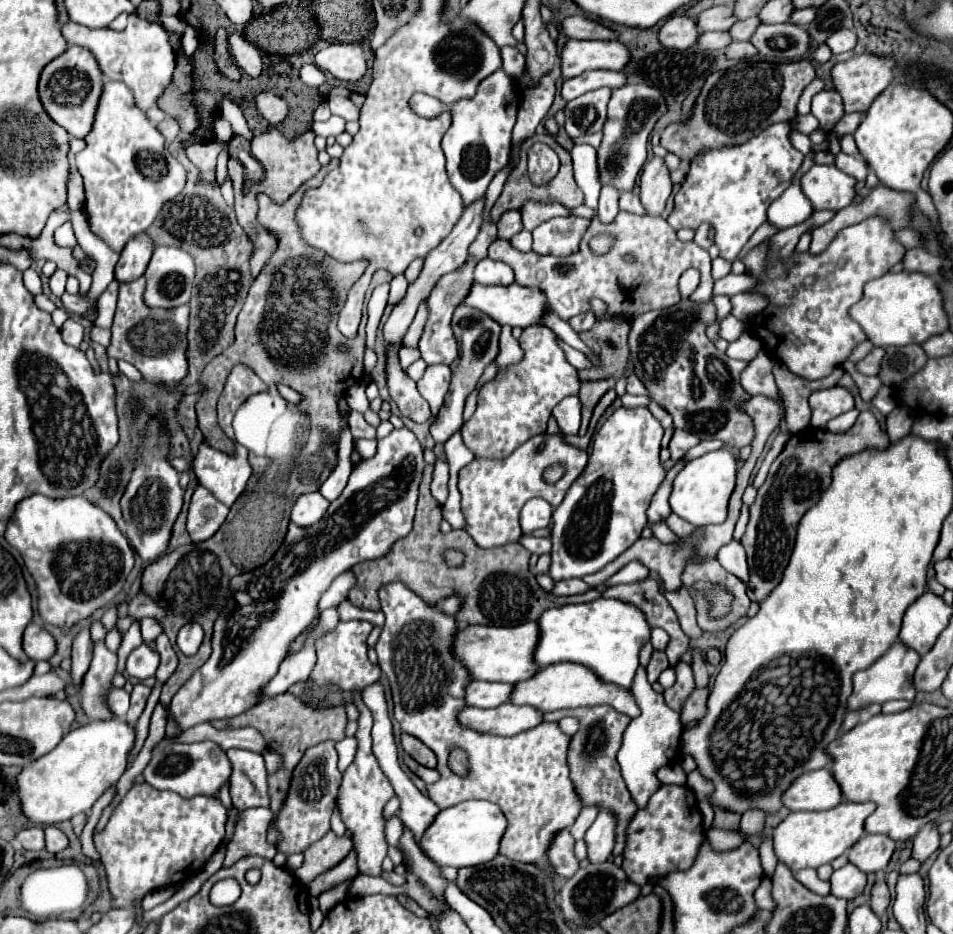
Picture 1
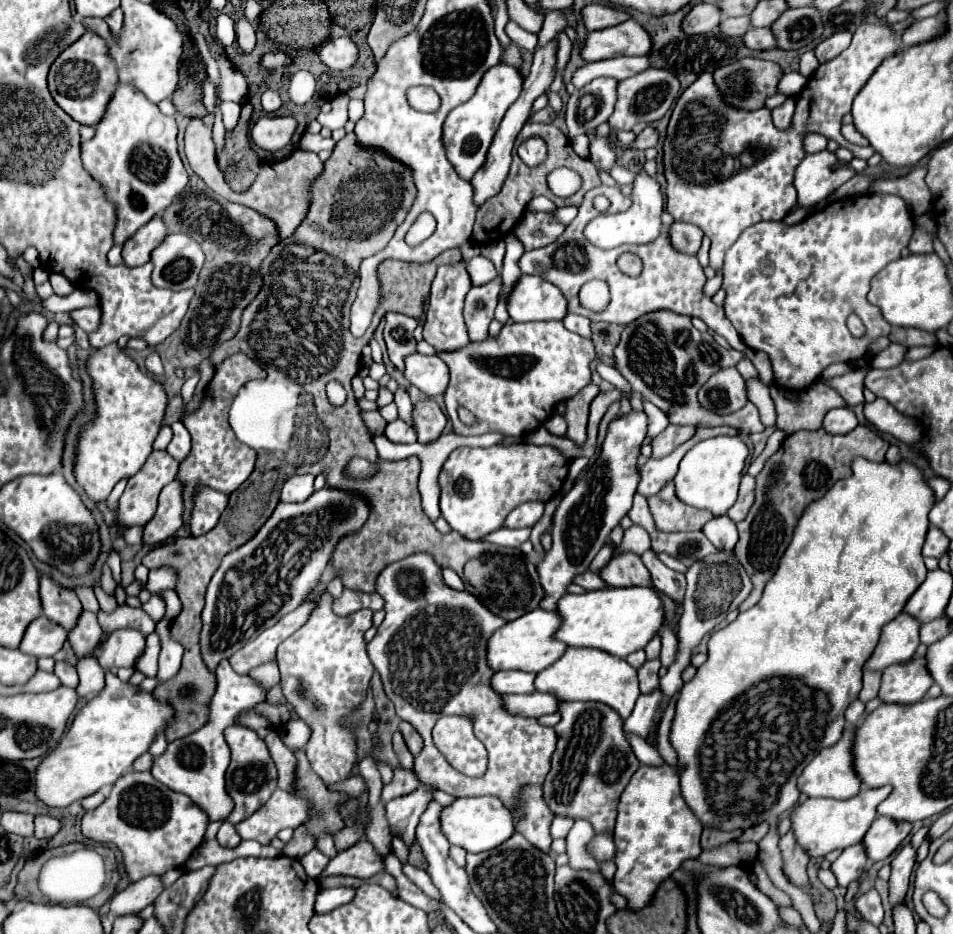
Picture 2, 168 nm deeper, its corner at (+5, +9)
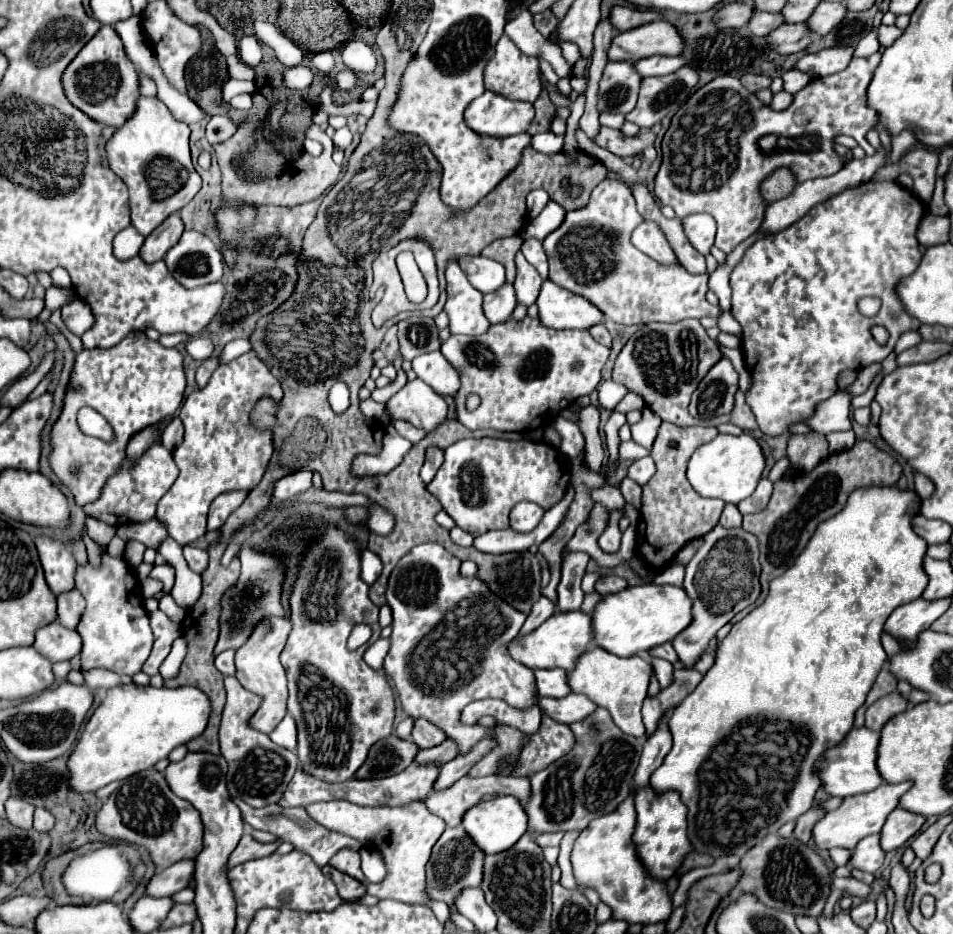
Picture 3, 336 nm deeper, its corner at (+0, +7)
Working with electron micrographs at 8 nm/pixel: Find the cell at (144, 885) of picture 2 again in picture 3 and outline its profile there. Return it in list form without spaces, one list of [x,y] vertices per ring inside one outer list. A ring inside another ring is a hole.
[[[181,859],[181,863],[157,871],[147,885],[147,895],[151,897],[175,895],[177,891],[189,885],[189,879],[193,879],[193,871],[195,871],[195,859]]]

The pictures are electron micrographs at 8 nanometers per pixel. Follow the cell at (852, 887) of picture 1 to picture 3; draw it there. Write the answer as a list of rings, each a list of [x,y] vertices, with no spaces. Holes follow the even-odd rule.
[[[869,835],[857,843],[853,849],[849,865],[867,873],[875,873],[885,861],[885,851],[879,845],[879,835]]]

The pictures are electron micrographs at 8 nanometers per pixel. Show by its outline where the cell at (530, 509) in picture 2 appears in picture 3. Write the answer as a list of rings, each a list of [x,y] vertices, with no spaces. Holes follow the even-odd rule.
[[[527,501],[517,503],[511,509],[511,529],[519,531],[519,533],[533,531],[537,527],[537,523],[541,521],[543,513],[545,511],[539,505],[533,505],[533,503],[527,503]]]

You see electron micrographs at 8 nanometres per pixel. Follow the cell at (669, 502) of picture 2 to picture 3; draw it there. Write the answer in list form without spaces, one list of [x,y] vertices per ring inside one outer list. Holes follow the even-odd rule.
[[[665,421],[659,425],[659,433],[651,447],[651,457],[657,471],[643,487],[641,517],[637,523],[637,555],[641,555],[649,569],[663,569],[673,561],[679,549],[683,549],[689,541],[703,537],[719,523],[725,503],[721,503],[721,499],[705,499],[697,495],[685,477],[687,461],[693,451],[699,445],[711,441],[715,435],[715,427],[679,427]]]

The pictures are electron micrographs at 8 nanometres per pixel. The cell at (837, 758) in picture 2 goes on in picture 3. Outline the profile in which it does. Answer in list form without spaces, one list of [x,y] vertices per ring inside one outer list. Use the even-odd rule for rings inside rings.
[[[867,727],[861,729],[853,729],[847,739],[829,749],[823,759],[817,765],[819,777],[825,783],[825,789],[829,795],[837,795],[837,797],[849,797],[849,795],[859,795],[859,793],[867,793],[873,791],[879,783],[883,783],[883,777],[877,771],[877,747],[879,747],[879,733],[873,733]]]

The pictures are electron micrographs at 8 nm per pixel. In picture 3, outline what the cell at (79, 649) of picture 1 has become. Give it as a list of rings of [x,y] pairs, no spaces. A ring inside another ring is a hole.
[[[47,535],[35,537],[35,545],[37,545],[39,559],[45,569],[45,579],[51,591],[55,595],[63,591],[71,591],[75,587],[73,575],[75,575],[77,563],[69,547],[65,547],[59,539],[53,539]]]

